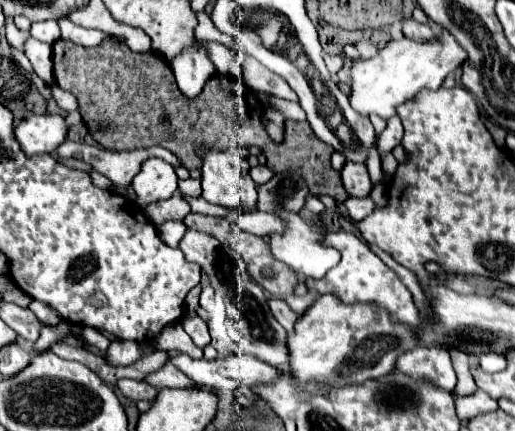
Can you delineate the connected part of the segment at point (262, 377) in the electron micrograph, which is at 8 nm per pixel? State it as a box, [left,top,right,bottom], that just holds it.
[168,353,280,399]

